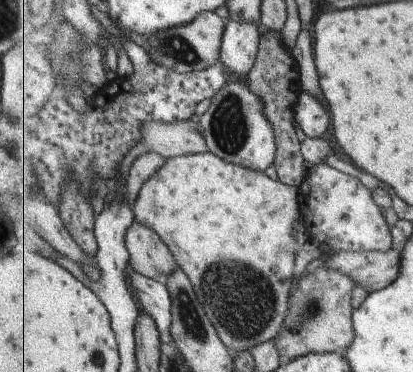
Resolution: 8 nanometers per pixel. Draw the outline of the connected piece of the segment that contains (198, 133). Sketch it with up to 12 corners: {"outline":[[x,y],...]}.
{"outline":[[151,121],[123,157],[121,177],[152,151],[168,159],[210,149],[199,122]]}

